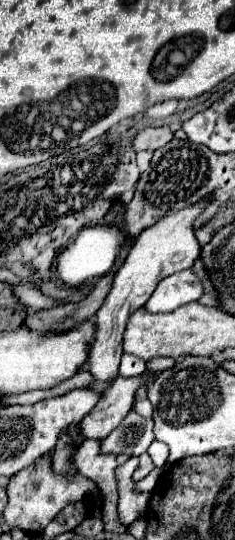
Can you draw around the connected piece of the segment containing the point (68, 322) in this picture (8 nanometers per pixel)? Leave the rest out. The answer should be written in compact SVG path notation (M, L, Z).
M114 274L102 276L96 282L94 290L82 302L70 302L70 304L54 306L50 310L30 312L24 320L24 326L28 330L56 332L56 334L76 328L80 322L96 316L96 312L100 310L104 298L106 298L106 292L110 292L110 288L112 288L112 280L114 280Z

